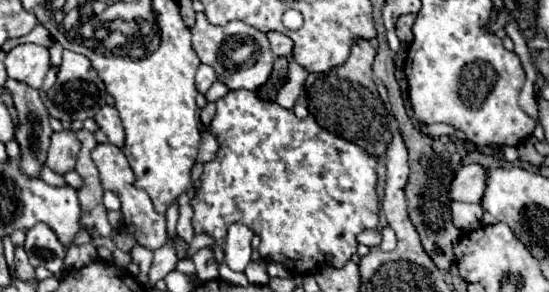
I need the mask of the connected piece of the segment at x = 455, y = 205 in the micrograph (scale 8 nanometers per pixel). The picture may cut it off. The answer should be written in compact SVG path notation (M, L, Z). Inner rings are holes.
M452 202L452 222L456 228L466 230L470 224L482 220L482 206L480 204L464 204L464 202Z

